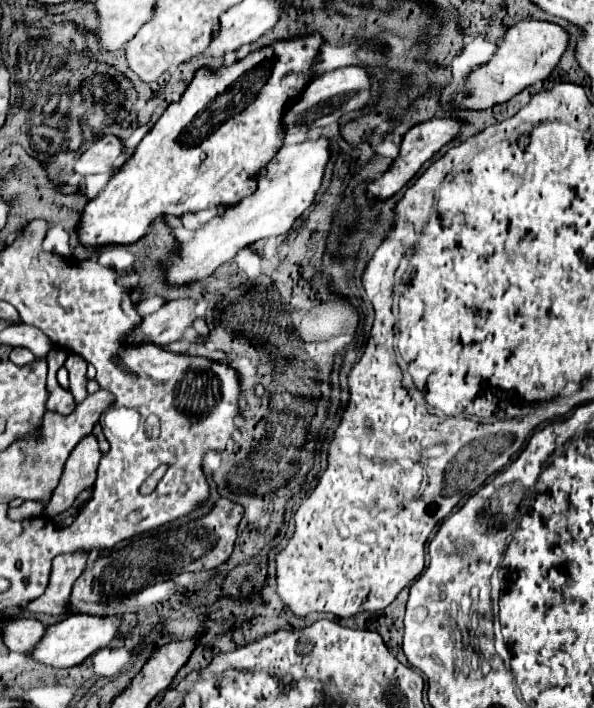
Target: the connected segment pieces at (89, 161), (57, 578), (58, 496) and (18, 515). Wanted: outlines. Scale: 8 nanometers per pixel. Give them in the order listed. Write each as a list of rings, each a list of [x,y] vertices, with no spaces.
[[[102,134],[88,150],[84,150],[80,160],[74,164],[74,172],[80,174],[80,176],[98,174],[98,172],[112,174],[116,170],[114,164],[130,158],[130,154],[132,152],[122,154],[122,144],[116,136]]]
[[[72,552],[72,554],[56,556],[56,558],[54,558],[54,564],[52,564],[50,582],[48,582],[48,586],[46,586],[46,592],[44,592],[38,600],[32,600],[32,602],[26,606],[28,611],[52,614],[52,616],[64,616],[64,614],[66,614],[66,602],[68,602],[70,592],[72,592],[72,584],[74,584],[76,578],[84,572],[86,560],[88,560],[88,552]]]
[[[90,434],[76,444],[74,452],[66,460],[66,468],[62,470],[58,488],[54,490],[48,504],[50,518],[68,510],[74,504],[76,496],[94,484],[98,462],[100,462],[98,440],[94,434]]]
[[[26,501],[20,507],[9,508],[8,517],[13,521],[22,521],[42,515],[43,506],[41,502]]]

